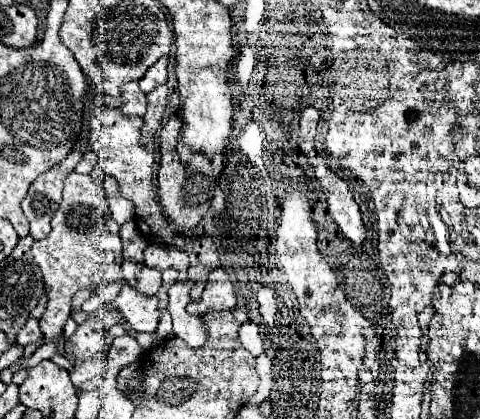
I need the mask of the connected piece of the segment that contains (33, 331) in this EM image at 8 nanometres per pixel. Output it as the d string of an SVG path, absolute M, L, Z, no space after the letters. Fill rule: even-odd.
M28 318L28 320L26 320L26 324L24 324L24 328L18 332L16 342L18 342L18 344L22 344L22 346L26 346L26 344L36 342L36 340L40 340L40 338L42 338L42 332L40 332L38 320L36 320L36 318Z

